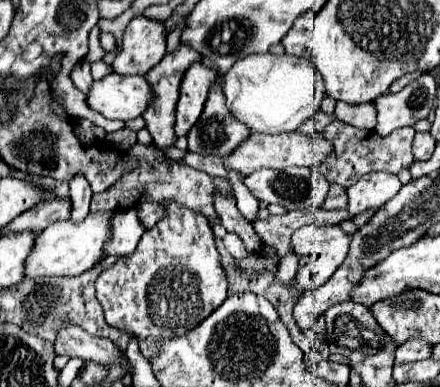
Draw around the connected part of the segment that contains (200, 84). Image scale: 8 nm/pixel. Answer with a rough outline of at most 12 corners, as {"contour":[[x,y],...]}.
{"contour":[[195,62],[185,72],[177,102],[177,136],[203,112],[217,72]]}

